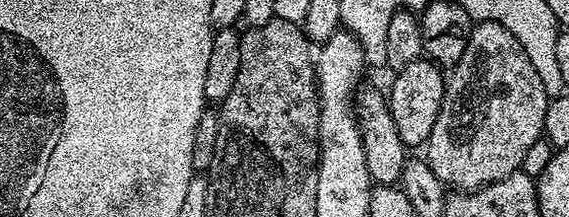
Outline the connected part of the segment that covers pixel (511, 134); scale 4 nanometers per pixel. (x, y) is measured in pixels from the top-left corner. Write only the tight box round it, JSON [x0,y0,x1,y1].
[425,22,548,193]

